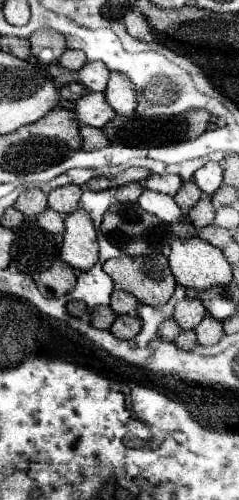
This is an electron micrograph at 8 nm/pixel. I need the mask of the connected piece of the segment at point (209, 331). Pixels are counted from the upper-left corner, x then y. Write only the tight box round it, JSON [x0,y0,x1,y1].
[195,315,223,345]

